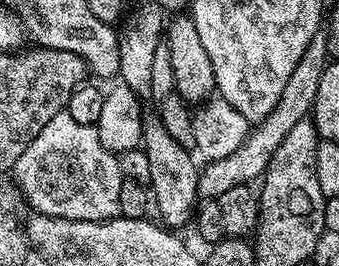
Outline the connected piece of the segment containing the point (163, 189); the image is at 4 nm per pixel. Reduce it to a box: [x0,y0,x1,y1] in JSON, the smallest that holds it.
[141,121,200,229]

